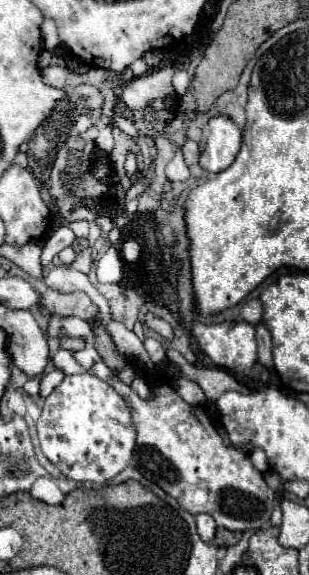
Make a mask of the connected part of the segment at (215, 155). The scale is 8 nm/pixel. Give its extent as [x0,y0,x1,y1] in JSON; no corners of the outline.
[200,117,242,173]

